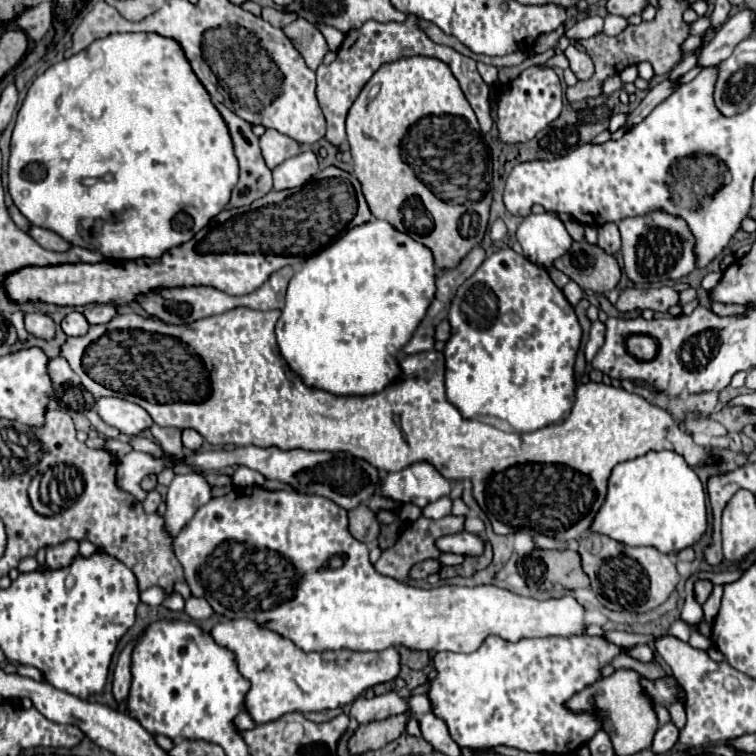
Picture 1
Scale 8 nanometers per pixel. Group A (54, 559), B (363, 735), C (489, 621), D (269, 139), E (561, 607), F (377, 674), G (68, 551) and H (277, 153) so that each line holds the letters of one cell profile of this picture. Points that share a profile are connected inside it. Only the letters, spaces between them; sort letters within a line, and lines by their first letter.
A G
B
C E
D H
F

